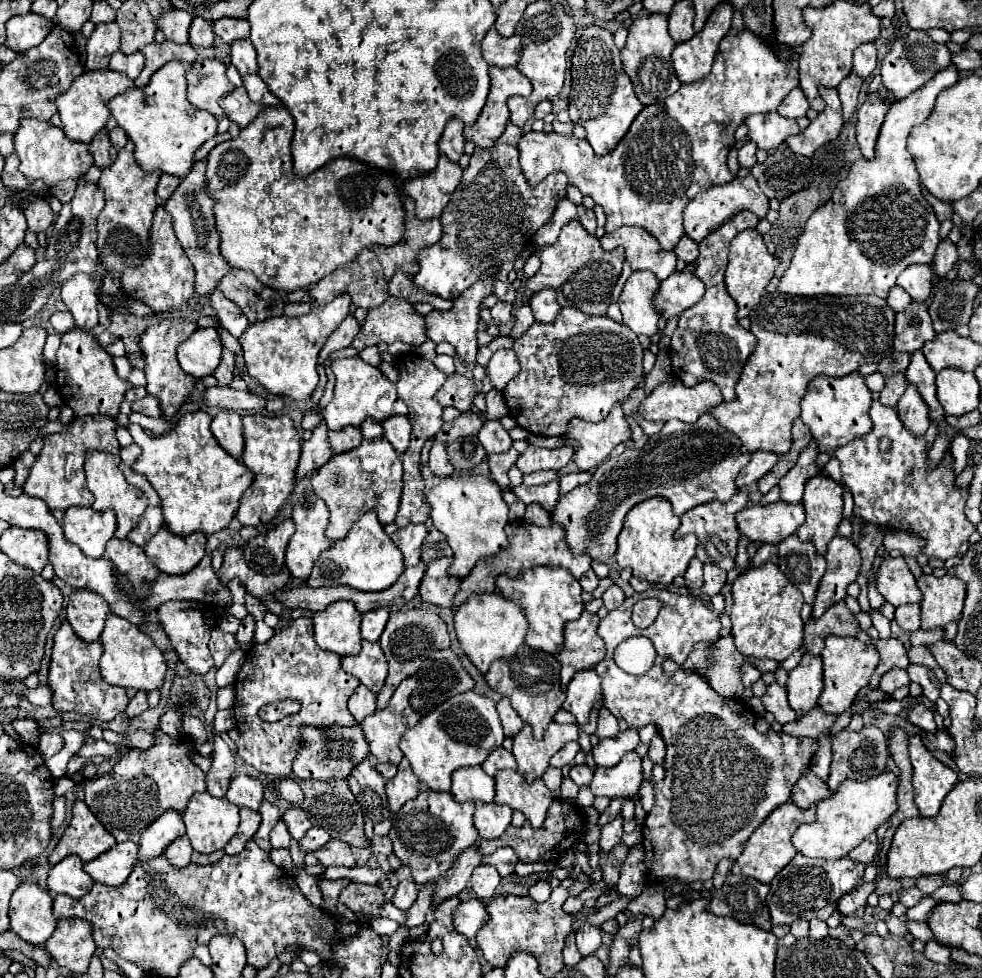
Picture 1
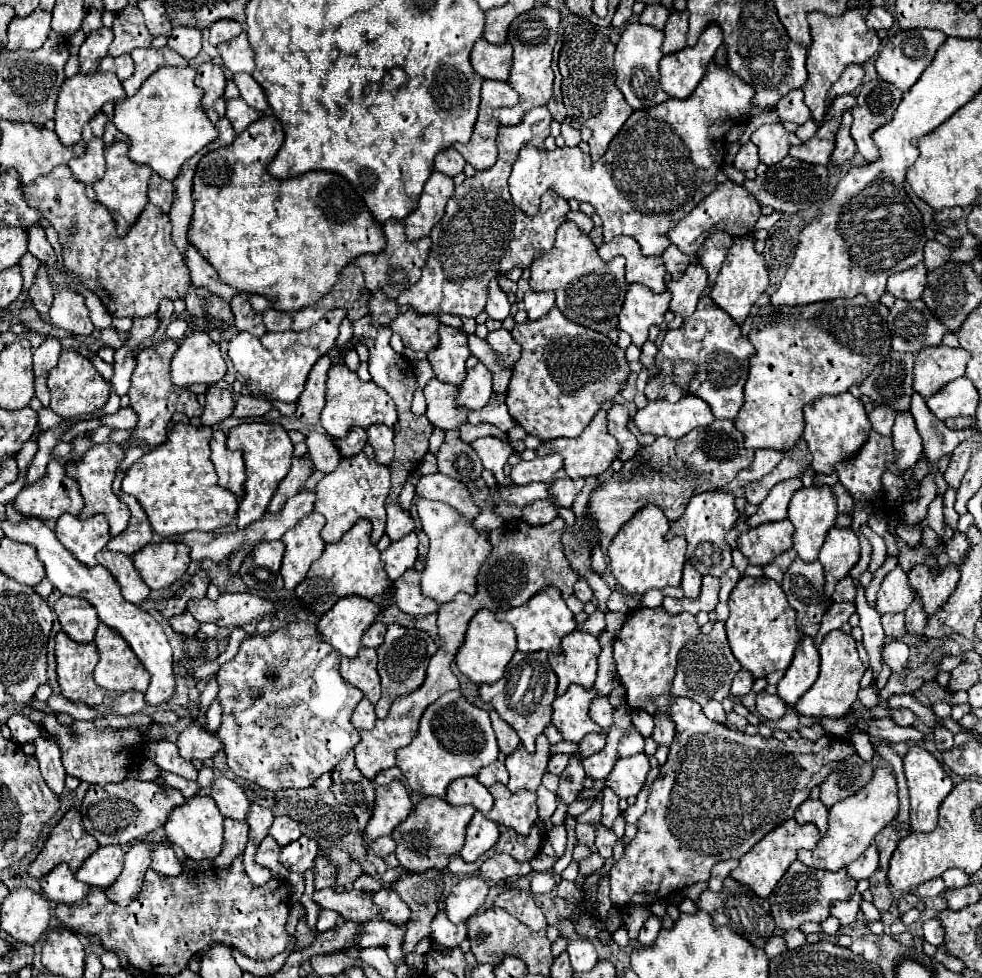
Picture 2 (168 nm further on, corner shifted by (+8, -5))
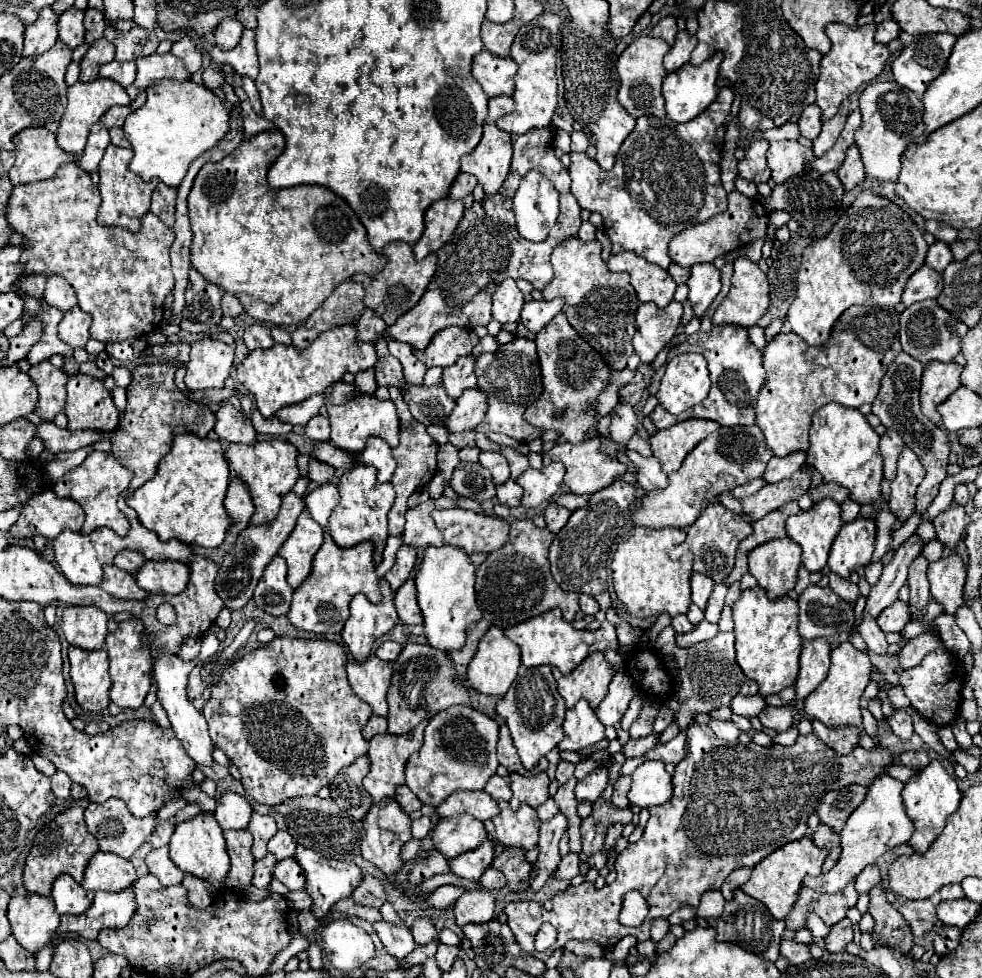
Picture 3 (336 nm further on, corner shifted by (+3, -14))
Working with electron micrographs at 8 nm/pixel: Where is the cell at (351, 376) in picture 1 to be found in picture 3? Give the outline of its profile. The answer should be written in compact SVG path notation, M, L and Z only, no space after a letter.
M354 394L350 402L344 402L342 406L326 406L326 408L328 408L328 420L332 424L330 440L342 450L362 452L370 436L384 438L392 448L396 448L400 442L400 422L392 400L378 400L376 396L368 396L368 394Z

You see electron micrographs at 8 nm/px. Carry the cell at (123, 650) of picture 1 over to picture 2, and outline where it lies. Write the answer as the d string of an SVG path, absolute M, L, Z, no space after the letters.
M99 623L95 645L99 649L99 663L93 675L99 687L115 693L147 689L149 673L117 631Z

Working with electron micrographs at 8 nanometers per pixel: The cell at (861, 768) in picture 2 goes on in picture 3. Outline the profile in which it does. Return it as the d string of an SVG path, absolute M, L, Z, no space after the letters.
M852 784L846 790L828 792L818 806L820 820L828 824L834 832L840 832L844 822L860 806L864 796L866 796L866 786L858 786L858 784Z

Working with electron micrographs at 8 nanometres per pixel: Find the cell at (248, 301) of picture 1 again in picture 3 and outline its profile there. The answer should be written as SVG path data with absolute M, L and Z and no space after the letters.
M252 324L244 330L244 342L248 346L248 350L256 350L256 348L270 348L274 344L272 336L270 336L270 328L266 324Z

